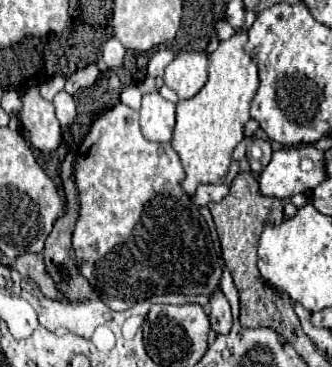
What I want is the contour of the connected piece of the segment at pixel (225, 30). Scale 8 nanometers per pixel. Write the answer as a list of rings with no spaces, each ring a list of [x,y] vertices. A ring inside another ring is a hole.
[[[225,19],[215,21],[213,27],[215,27],[215,33],[217,33],[217,39],[229,39],[229,37],[235,33],[235,29],[233,29]]]

